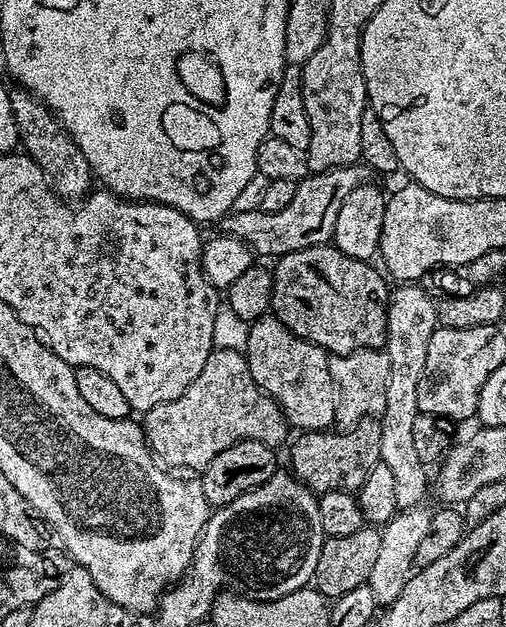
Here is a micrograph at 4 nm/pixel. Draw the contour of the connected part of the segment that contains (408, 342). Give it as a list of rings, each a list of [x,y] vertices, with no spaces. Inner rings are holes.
[[[401,283],[390,292],[387,311],[387,335],[384,351],[391,359],[391,379],[387,379],[387,407],[380,415],[381,434],[379,451],[383,463],[395,478],[395,503],[398,510],[410,509],[422,504],[425,492],[431,489],[431,473],[419,459],[414,442],[414,428],[419,407],[419,379],[423,379],[423,367],[427,367],[427,343],[439,326],[437,301],[417,283]]]

